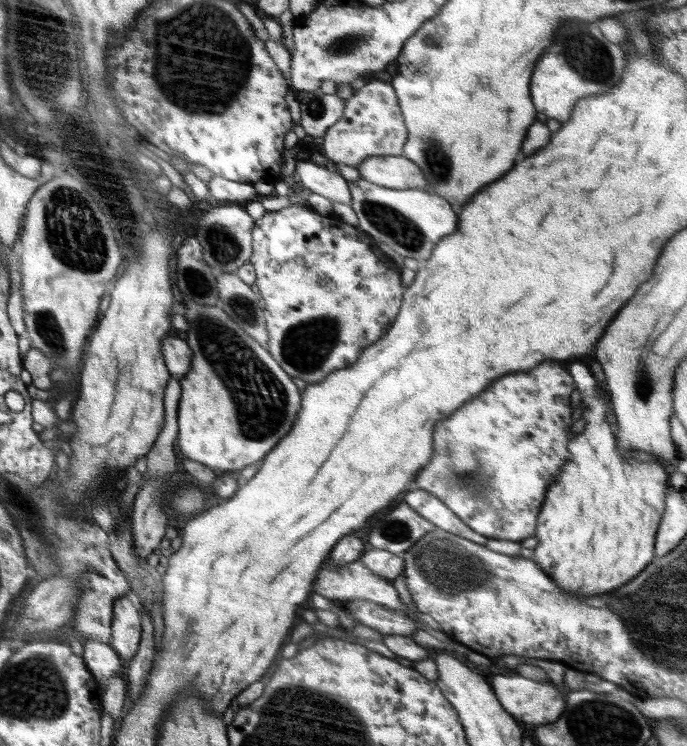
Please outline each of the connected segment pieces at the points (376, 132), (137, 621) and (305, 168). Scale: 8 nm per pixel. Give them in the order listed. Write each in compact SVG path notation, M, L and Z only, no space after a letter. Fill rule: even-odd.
M377 78L376 80L369 79L364 86L356 90L345 101L342 118L326 131L326 134L322 137L324 142L317 148L333 163L338 162L351 167L356 167L370 156L400 156L407 139L407 128L400 109L396 91L391 83Z
M127 596L116 599L113 609L110 645L121 659L129 661L141 641L141 616Z
M301 158L295 168L300 186L309 193L316 192L334 202L351 205L349 181L338 172L330 172L324 165Z

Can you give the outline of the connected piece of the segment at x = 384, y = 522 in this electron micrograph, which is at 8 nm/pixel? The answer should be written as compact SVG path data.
M402 502L370 528L368 542L370 548L388 550L392 554L401 556L415 542L434 530L436 530L434 523Z

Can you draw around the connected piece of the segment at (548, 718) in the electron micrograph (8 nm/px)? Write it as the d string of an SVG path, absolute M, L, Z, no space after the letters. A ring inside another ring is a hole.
M514 674L514 676L496 676L490 685L502 704L502 708L518 723L524 722L524 724L534 724L534 726L551 723L566 708L566 693L554 684L552 686L550 683L540 684L532 678L524 678L524 676ZM560 702L562 702L562 706L556 706Z

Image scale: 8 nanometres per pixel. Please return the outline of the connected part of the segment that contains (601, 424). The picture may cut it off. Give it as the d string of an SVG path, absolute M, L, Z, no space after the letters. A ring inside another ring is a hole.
M574 362L574 366L570 366L568 372L574 381L574 388L578 390L584 402L586 430L582 432L582 436L576 436L568 444L572 456L568 464L564 464L560 478L546 492L546 502L540 510L538 528L536 528L538 546L534 548L532 560L564 592L570 592L574 596L594 596L620 588L652 562L654 538L658 532L660 518L665 511L665 496L670 486L669 473L660 462L658 464L656 461L638 462L636 459L632 460L630 456L626 456L628 460L624 460L624 456L620 460L621 452L616 452L612 426L604 418L604 412L608 412L608 408L603 396L600 395L599 383L586 364Z

